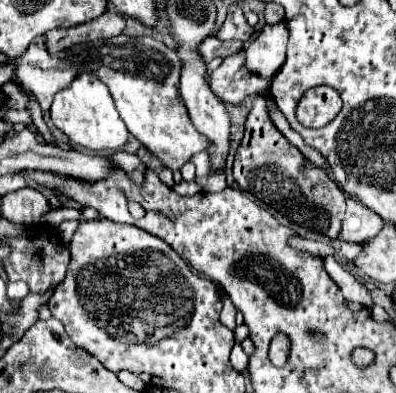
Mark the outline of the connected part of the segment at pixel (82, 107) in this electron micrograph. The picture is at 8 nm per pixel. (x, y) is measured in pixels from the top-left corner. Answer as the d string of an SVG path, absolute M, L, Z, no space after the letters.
M92 73L78 75L66 89L56 93L50 107L50 117L74 145L80 145L94 153L112 153L116 149L122 149L128 139L128 129L114 107L108 87Z

